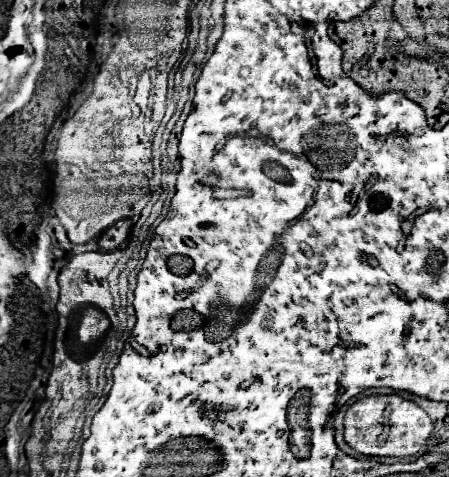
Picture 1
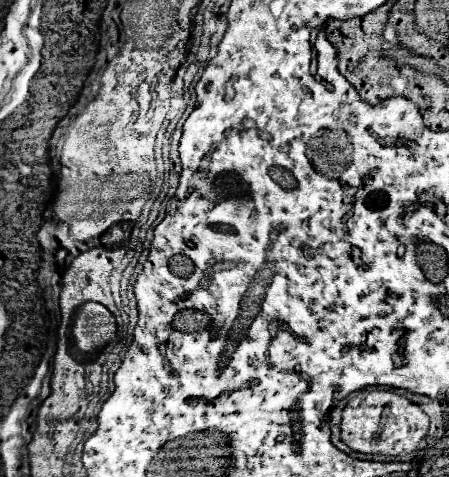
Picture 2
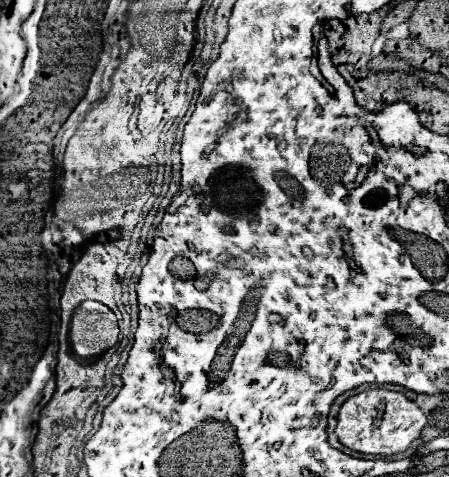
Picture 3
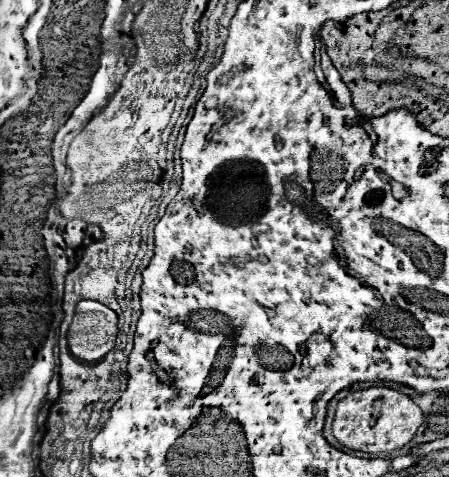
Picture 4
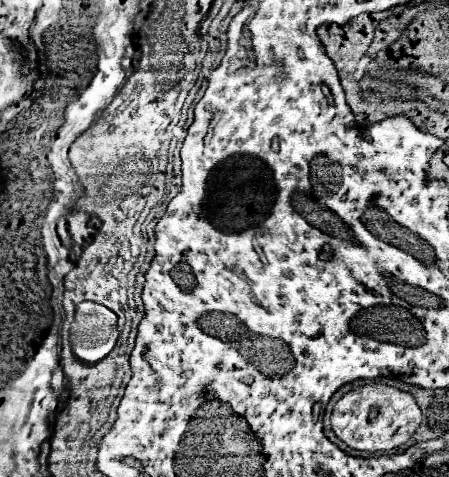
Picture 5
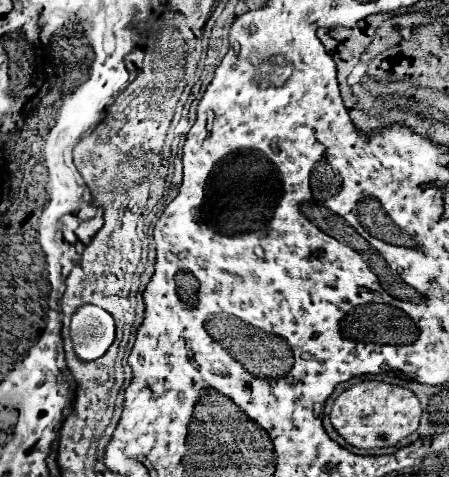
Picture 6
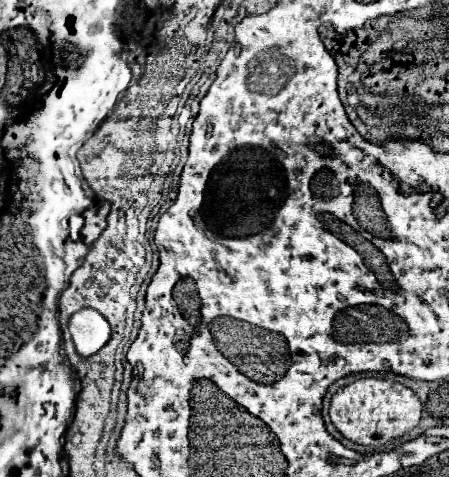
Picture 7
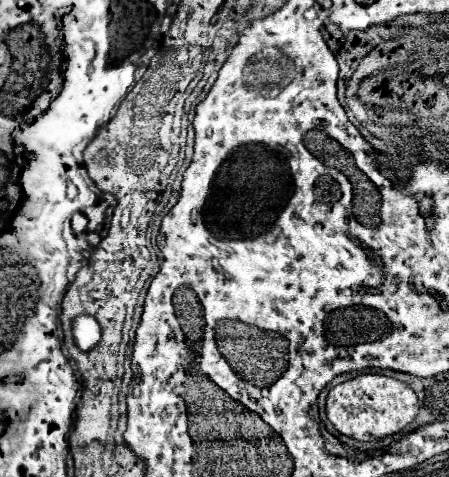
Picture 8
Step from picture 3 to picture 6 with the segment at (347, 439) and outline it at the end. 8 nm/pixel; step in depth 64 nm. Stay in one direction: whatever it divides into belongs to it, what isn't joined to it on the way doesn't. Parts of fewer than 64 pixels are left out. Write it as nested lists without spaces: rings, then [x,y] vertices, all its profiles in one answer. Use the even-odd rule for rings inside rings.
[[[364,380],[344,390],[334,400],[330,420],[336,432],[350,446],[372,450],[372,448],[396,446],[400,440],[404,440],[418,428],[420,416],[422,416],[420,402],[408,388],[386,384],[386,382],[376,382],[376,380]]]

